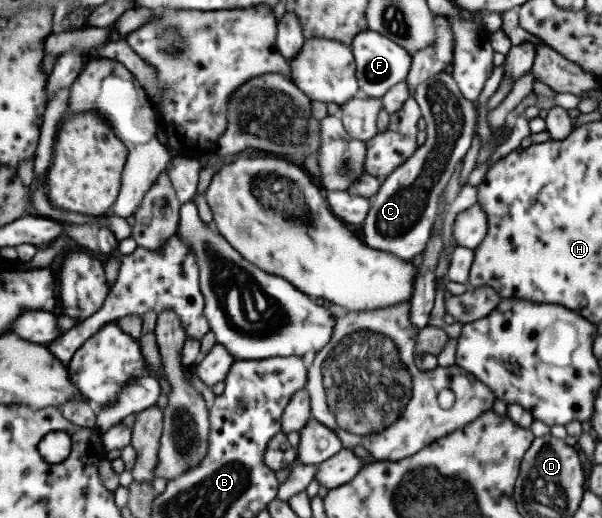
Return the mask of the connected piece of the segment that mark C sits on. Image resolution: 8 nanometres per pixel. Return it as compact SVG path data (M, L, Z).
M438 72L415 87L413 100L425 121L425 140L415 153L391 174L381 179L377 192L368 198L369 210L362 225L362 241L369 248L402 258L413 258L424 250L433 230L438 194L466 154L475 127L475 104L459 93L449 73Z

